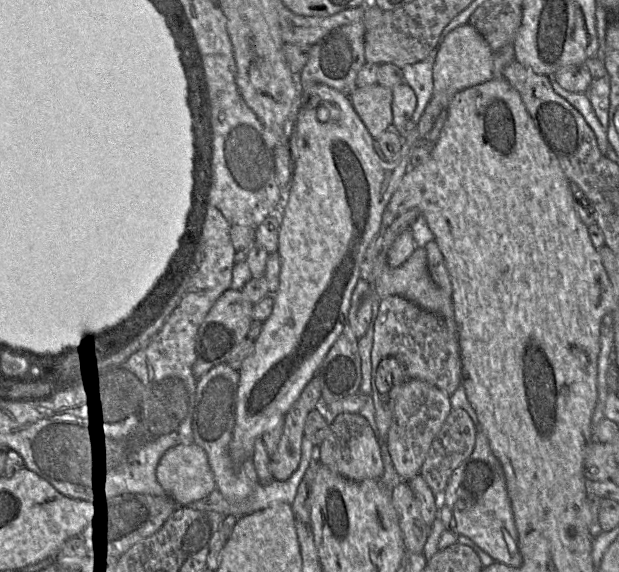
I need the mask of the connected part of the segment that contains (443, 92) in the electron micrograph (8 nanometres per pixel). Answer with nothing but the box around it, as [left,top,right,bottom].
[417,24,493,136]

